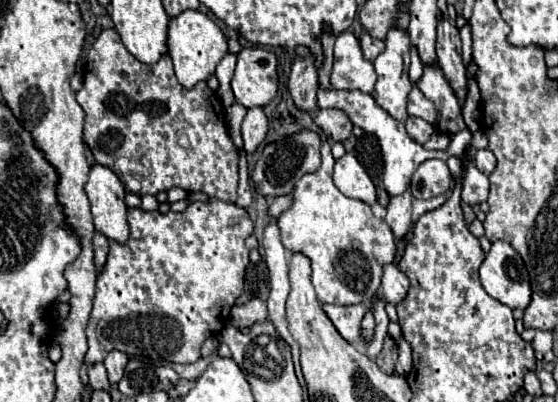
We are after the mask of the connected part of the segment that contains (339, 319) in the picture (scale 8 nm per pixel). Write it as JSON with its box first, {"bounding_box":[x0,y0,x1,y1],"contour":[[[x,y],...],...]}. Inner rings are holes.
{"bounding_box":[324,303,366,347],"contour":[[[366,303],[358,305],[348,305],[348,307],[338,307],[338,305],[324,305],[326,315],[338,329],[338,333],[352,343],[354,347],[364,347],[366,341],[362,341],[362,317],[366,315]]]}

